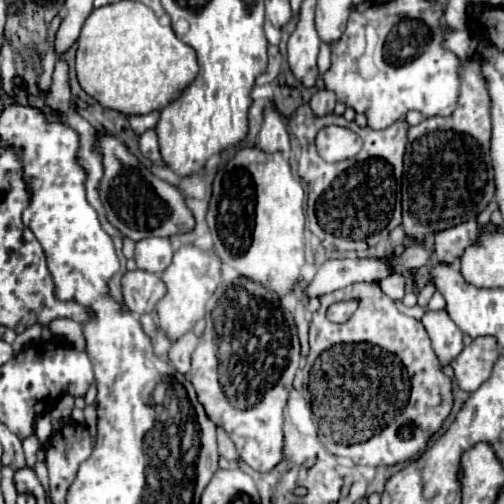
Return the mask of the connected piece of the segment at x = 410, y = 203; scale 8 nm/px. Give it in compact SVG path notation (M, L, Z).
M477 60L463 64L461 74L463 88L455 112L451 116L425 118L421 124L409 128L401 194L403 230L413 240L425 240L441 230L475 220L495 194L489 156L491 116L487 82L481 76Z

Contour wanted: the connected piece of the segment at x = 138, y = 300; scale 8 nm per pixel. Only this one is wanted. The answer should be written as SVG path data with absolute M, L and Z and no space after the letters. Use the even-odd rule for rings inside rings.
M129 270L121 278L123 298L131 312L147 314L153 312L155 304L165 296L167 288L159 274L145 270Z

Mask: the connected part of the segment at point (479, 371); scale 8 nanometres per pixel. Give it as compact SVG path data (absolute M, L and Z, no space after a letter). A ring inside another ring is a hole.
M493 336L473 338L473 342L451 362L459 388L475 392L491 376L499 356L501 350L497 350L497 340Z

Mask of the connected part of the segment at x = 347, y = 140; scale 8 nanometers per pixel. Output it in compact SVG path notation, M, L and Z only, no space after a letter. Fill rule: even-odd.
M343 126L321 128L315 138L317 152L327 162L339 162L339 160L353 158L357 154L357 150L353 150L355 138L357 138L357 134Z

